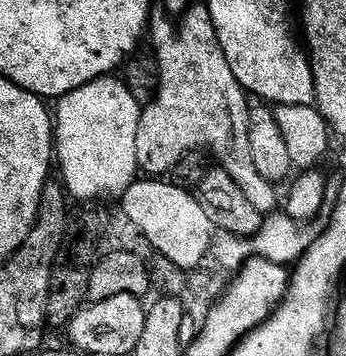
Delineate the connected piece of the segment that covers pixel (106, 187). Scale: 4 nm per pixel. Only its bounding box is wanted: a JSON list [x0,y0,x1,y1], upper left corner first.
[55,75,143,202]

